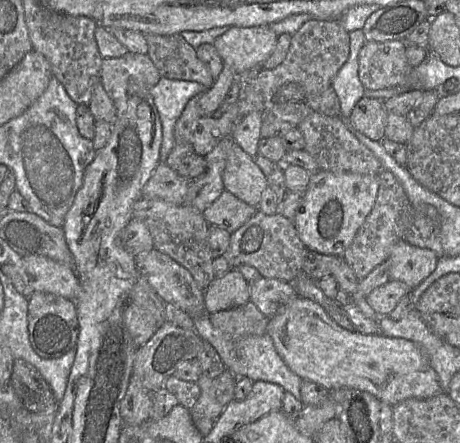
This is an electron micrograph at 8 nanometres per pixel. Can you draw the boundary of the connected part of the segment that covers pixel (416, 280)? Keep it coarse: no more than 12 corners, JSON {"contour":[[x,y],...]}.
{"contour":[[400,241],[387,260],[390,280],[414,289],[435,270],[430,249]]}

